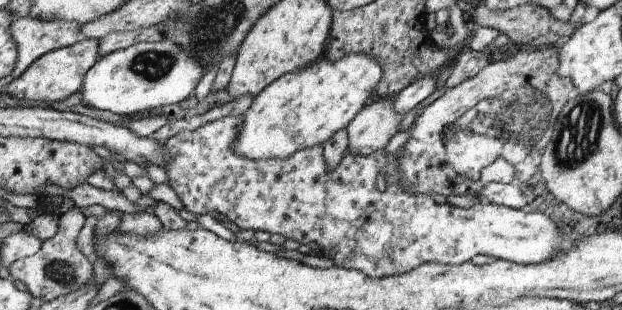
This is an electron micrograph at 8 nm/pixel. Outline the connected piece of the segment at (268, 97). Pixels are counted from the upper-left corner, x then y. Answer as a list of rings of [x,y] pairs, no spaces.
[[[350,52],[337,60],[329,60],[324,55],[301,70],[280,76],[265,87],[245,111],[241,132],[234,142],[235,152],[251,160],[284,159],[302,148],[328,141],[333,133],[346,128],[366,103],[372,101],[382,74],[383,69],[376,56],[366,52]]]

